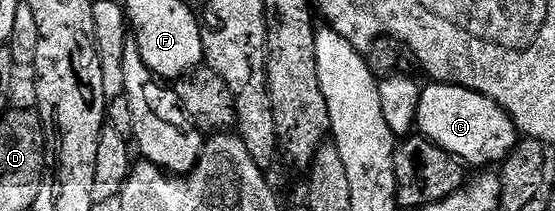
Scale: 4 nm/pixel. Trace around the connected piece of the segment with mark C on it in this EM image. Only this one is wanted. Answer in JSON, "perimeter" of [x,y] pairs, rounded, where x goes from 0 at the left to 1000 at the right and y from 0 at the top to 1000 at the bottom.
{"perimeter":[[[777,393],[757,436],[751,611],[771,668],[809,716],[841,791],[897,787],[919,744],[939,664],[928,569],[888,469],[829,403],[796,393]]]}

